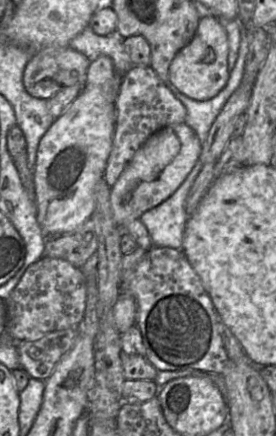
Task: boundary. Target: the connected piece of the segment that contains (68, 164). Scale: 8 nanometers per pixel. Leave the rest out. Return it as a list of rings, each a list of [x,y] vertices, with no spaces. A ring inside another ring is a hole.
[[[106,55],[91,61],[83,88],[75,100],[57,117],[41,138],[34,166],[35,205],[37,221],[47,238],[78,229],[95,209],[94,191],[97,183],[105,178],[116,127],[116,101],[121,86],[112,59]]]

